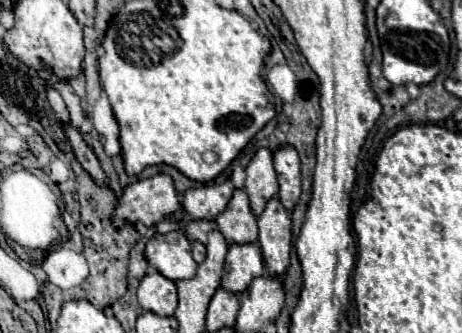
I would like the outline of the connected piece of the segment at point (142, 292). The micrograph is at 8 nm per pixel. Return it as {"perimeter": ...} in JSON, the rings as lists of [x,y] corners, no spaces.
{"perimeter":[[[146,274],[138,286],[138,302],[146,312],[154,312],[158,316],[172,316],[176,302],[176,286],[168,282],[162,274]]]}

